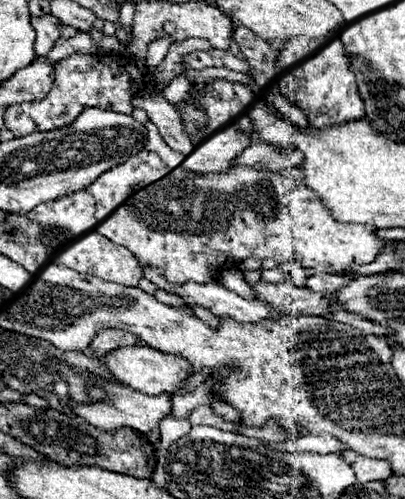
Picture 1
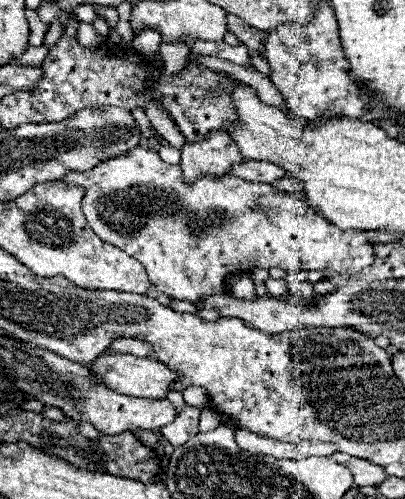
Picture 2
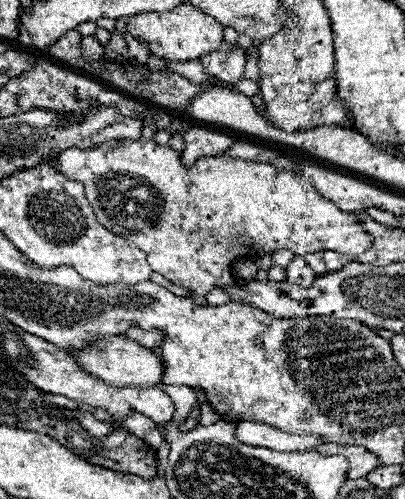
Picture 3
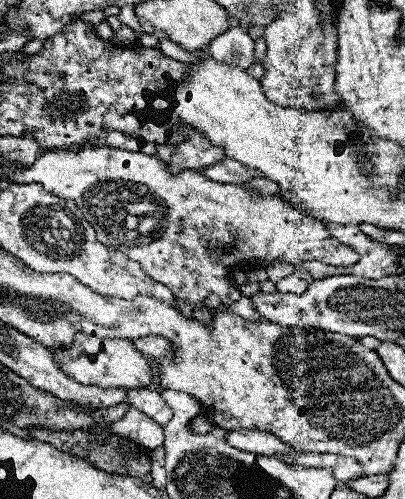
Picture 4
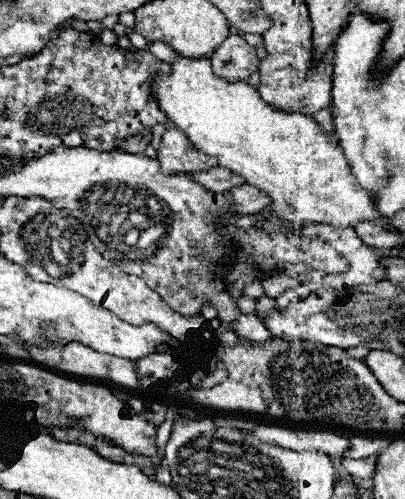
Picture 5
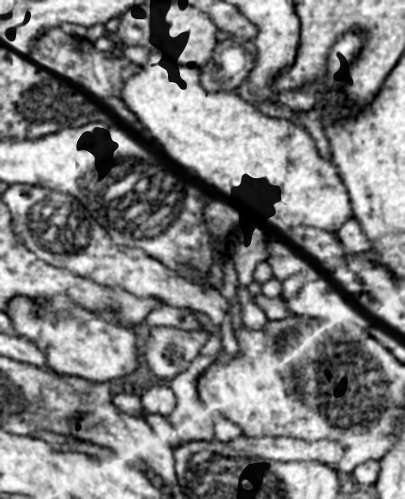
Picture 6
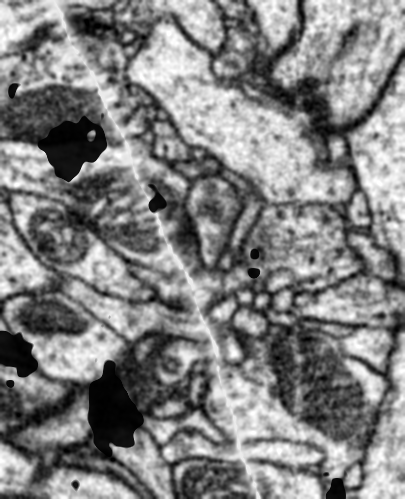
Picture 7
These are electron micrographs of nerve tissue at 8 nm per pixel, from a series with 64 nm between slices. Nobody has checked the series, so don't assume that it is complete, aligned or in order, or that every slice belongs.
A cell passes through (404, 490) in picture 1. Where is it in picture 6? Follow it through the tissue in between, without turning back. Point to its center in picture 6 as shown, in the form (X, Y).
(368, 473)

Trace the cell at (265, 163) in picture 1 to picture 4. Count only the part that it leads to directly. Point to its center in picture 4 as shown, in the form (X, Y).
(227, 171)

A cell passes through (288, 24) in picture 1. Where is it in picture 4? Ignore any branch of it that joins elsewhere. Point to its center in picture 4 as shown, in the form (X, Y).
(249, 4)

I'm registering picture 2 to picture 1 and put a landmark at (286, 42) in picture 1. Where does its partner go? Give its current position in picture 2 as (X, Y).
(278, 31)

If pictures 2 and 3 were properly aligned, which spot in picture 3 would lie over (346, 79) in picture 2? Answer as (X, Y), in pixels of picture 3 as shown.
(342, 90)

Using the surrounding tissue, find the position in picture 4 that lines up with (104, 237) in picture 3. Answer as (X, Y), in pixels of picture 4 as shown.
(100, 248)

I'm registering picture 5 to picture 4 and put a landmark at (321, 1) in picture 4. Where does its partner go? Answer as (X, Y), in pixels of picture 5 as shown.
(320, 6)

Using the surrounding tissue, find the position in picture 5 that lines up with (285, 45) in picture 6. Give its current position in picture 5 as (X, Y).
(293, 42)

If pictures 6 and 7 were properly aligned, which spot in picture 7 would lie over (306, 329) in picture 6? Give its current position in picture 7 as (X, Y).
(297, 332)

